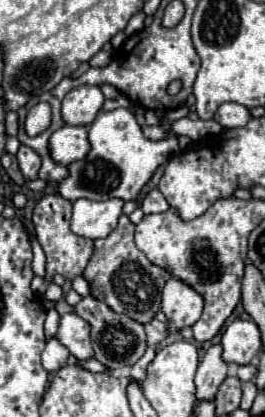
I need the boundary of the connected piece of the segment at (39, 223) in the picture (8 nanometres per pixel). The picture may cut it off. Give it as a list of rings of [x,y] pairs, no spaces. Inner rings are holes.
[[[44,195],[32,213],[32,225],[38,243],[46,253],[46,277],[44,281],[50,283],[54,275],[62,275],[64,279],[72,281],[74,277],[82,275],[84,267],[88,265],[90,257],[94,255],[94,241],[74,235],[70,231],[70,217],[72,217],[72,203],[58,197],[58,195]]]

